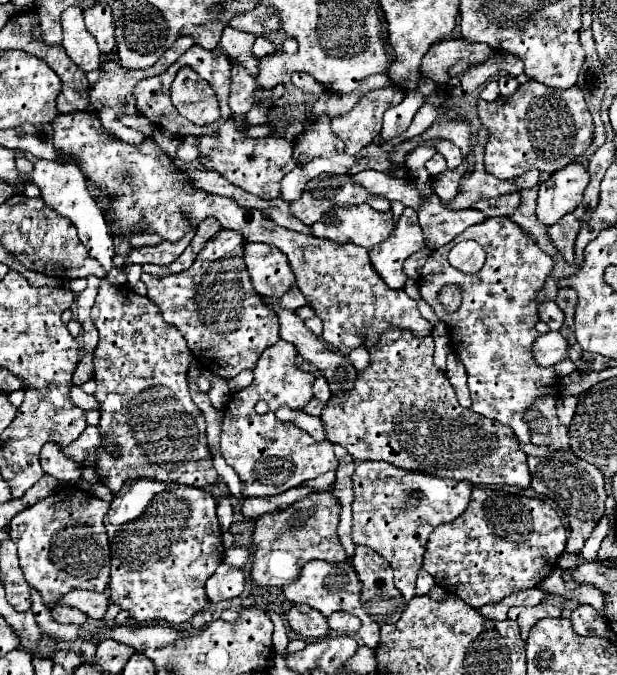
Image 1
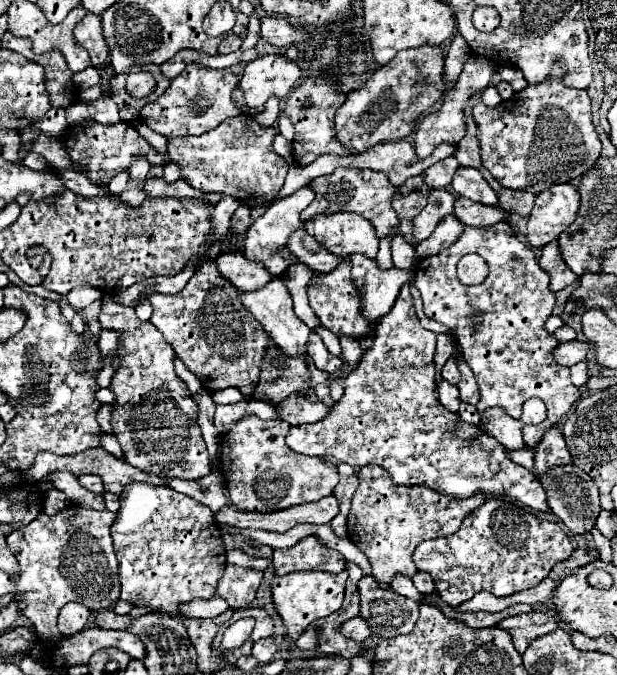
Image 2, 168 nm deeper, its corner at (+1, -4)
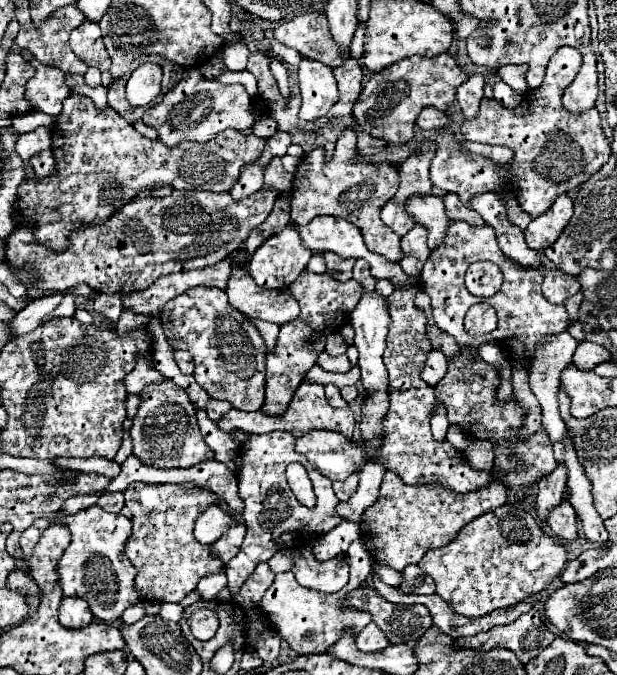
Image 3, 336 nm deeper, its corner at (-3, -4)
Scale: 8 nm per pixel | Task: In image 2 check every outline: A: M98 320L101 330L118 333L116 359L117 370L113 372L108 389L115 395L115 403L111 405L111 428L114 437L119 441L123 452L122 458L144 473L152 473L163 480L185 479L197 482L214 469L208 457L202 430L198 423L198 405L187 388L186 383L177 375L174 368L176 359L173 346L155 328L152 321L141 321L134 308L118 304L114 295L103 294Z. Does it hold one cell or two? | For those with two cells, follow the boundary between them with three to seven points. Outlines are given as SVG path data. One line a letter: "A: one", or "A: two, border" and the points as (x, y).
A: one

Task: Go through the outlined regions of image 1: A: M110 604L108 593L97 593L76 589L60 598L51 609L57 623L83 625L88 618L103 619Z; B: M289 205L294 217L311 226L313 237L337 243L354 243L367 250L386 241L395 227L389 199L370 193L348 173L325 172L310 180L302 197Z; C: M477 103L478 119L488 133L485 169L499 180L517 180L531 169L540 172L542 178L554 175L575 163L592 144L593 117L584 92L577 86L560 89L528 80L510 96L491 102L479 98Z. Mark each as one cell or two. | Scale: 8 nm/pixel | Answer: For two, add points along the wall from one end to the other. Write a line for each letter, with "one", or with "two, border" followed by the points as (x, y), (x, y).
A: two, border (59, 604), (64, 603), (79, 608), (89, 617)
B: two, border (390, 212), (378, 211), (366, 203), (336, 206), (310, 225)
C: one

